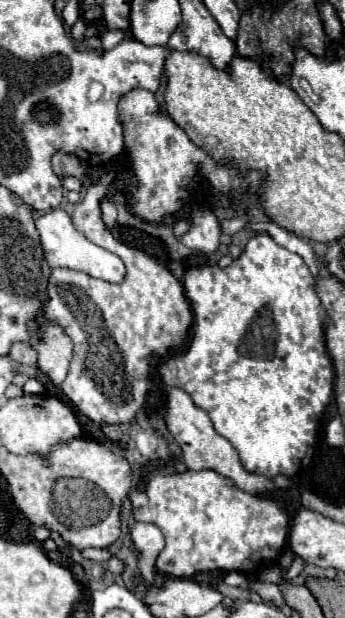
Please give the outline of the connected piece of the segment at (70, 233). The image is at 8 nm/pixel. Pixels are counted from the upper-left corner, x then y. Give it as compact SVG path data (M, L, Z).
M53 209L49 213L43 213L43 215L37 215L35 219L35 225L37 225L37 231L41 235L41 245L43 245L43 251L45 251L45 257L49 261L51 267L67 267L67 269L75 269L75 271L83 271L95 279L103 279L103 281L121 281L125 277L125 265L123 261L97 247L95 243L91 243L71 221L71 215L63 209Z

